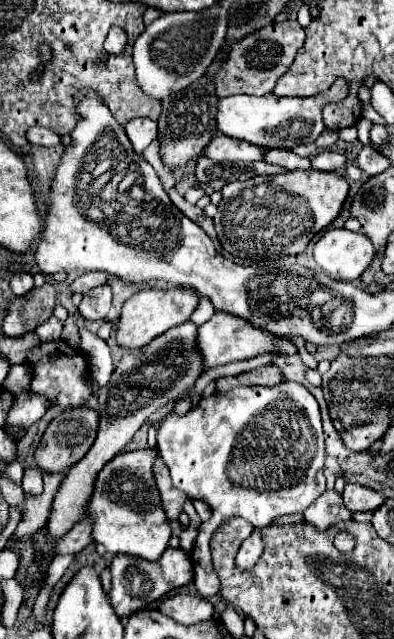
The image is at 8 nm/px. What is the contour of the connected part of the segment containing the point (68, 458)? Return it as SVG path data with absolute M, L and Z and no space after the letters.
M89 407L65 409L61 415L57 415L49 423L49 427L35 451L37 467L45 473L59 473L59 471L69 469L71 465L75 465L93 445L93 441L97 437L97 427L99 427L99 413L95 409L89 409Z

